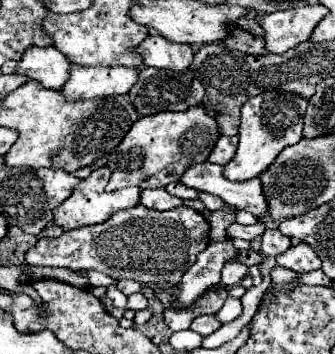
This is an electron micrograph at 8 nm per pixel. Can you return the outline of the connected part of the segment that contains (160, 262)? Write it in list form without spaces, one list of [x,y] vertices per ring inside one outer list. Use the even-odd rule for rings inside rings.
[[[136,205],[128,211],[118,211],[116,215],[112,215],[108,221],[100,223],[100,225],[88,225],[88,227],[80,227],[80,229],[72,229],[68,233],[62,233],[60,237],[44,237],[36,243],[36,247],[32,247],[26,255],[26,263],[28,265],[48,265],[48,267],[68,267],[74,271],[100,271],[112,279],[134,279],[134,281],[146,281],[152,283],[152,290],[155,296],[160,300],[165,308],[178,309],[172,303],[172,293],[180,281],[180,277],[184,275],[184,271],[196,261],[198,253],[204,251],[204,247],[208,247],[210,243],[210,225],[206,221],[206,217],[190,207],[176,207],[172,211],[152,211],[144,205]],[[168,281],[172,284],[168,290],[161,290],[157,287],[157,283]]]

